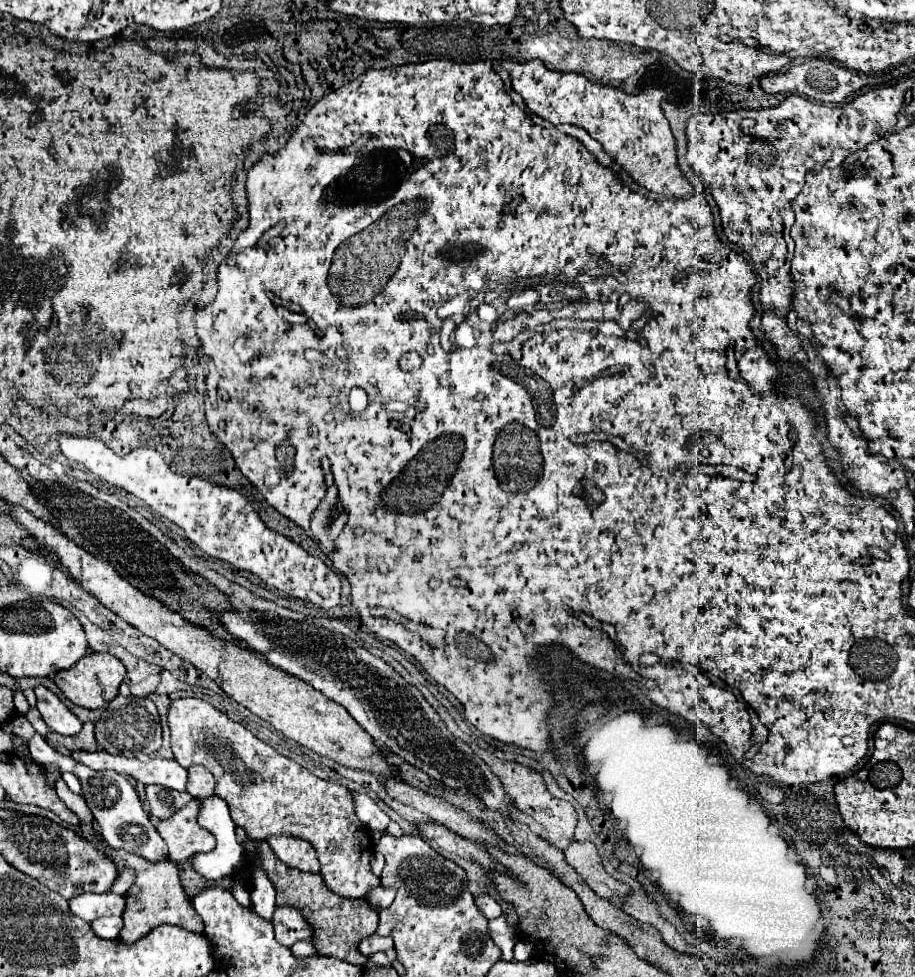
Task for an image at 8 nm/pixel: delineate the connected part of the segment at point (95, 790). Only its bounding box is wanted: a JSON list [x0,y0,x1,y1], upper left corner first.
[28,735,166,861]

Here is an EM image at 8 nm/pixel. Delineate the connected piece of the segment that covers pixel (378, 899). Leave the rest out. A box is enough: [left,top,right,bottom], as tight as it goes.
[366,887,394,909]

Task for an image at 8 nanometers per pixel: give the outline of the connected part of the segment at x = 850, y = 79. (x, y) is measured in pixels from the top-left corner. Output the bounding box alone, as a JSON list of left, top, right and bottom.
[760,59,870,103]

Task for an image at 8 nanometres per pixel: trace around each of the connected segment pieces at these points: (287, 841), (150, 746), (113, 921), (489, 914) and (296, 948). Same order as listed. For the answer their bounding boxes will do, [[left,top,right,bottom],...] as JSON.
[[266,837,320,873],[96,695,162,757],[90,917,124,939],[476,895,502,919],[292,941,318,959]]

